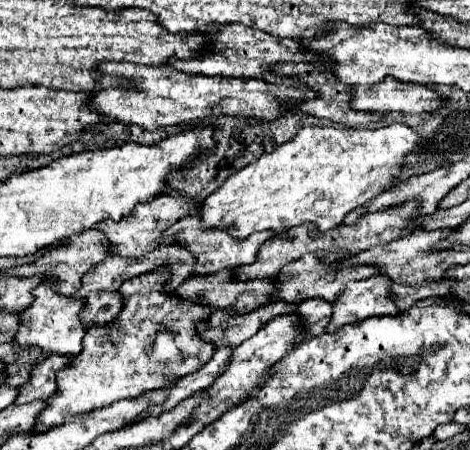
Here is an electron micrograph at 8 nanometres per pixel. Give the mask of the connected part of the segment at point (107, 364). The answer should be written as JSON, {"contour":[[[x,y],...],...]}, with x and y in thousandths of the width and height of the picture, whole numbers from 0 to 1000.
{"contour":[[[340,593],[323,607],[306,607],[298,616],[264,624],[255,638],[264,687],[234,722],[234,762],[230,722],[213,727],[200,718],[179,749],[174,784],[157,802],[157,789],[115,784],[68,824],[68,842],[51,856],[43,891],[34,896],[102,887],[119,873],[102,891],[102,904],[85,918],[72,944],[77,958],[98,958],[115,944],[128,944],[132,931],[166,927],[174,918],[191,918],[196,909],[217,909],[264,882],[294,882],[315,864],[332,864],[349,829],[366,829],[366,838],[391,838],[426,820],[434,807],[443,807],[443,798],[451,798],[460,771],[455,762],[434,758],[417,727],[421,718],[443,713],[443,704],[451,700],[451,682],[421,669],[400,669],[391,660],[374,660],[370,651],[353,647],[362,616],[362,598]]]}

